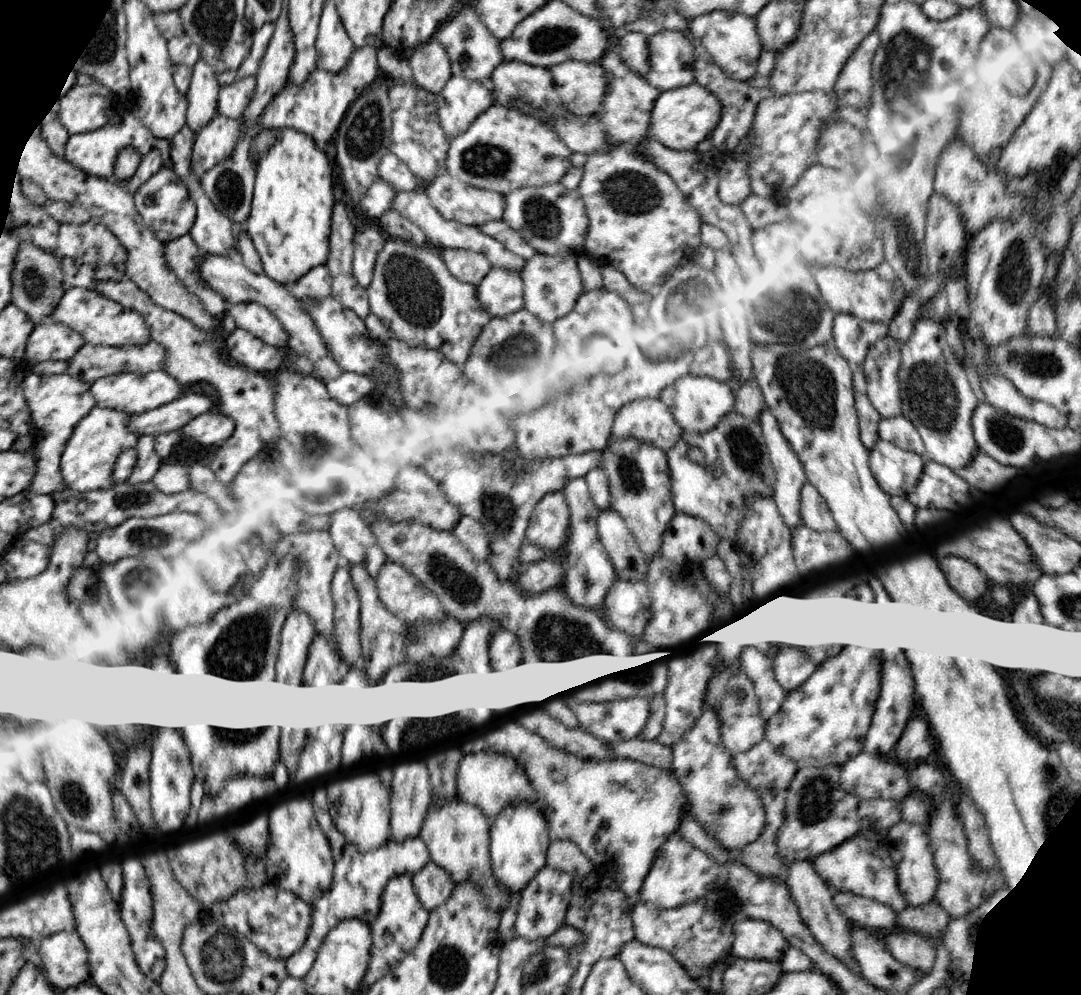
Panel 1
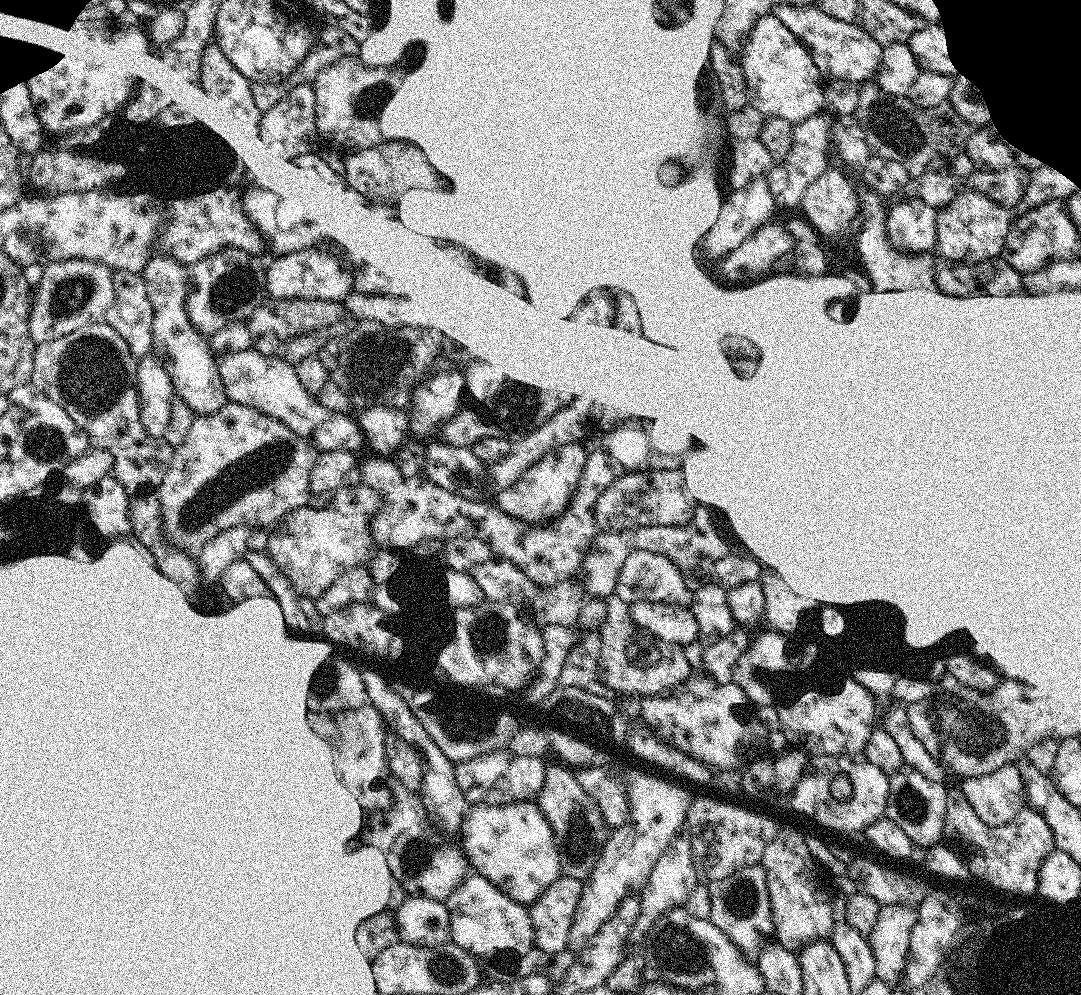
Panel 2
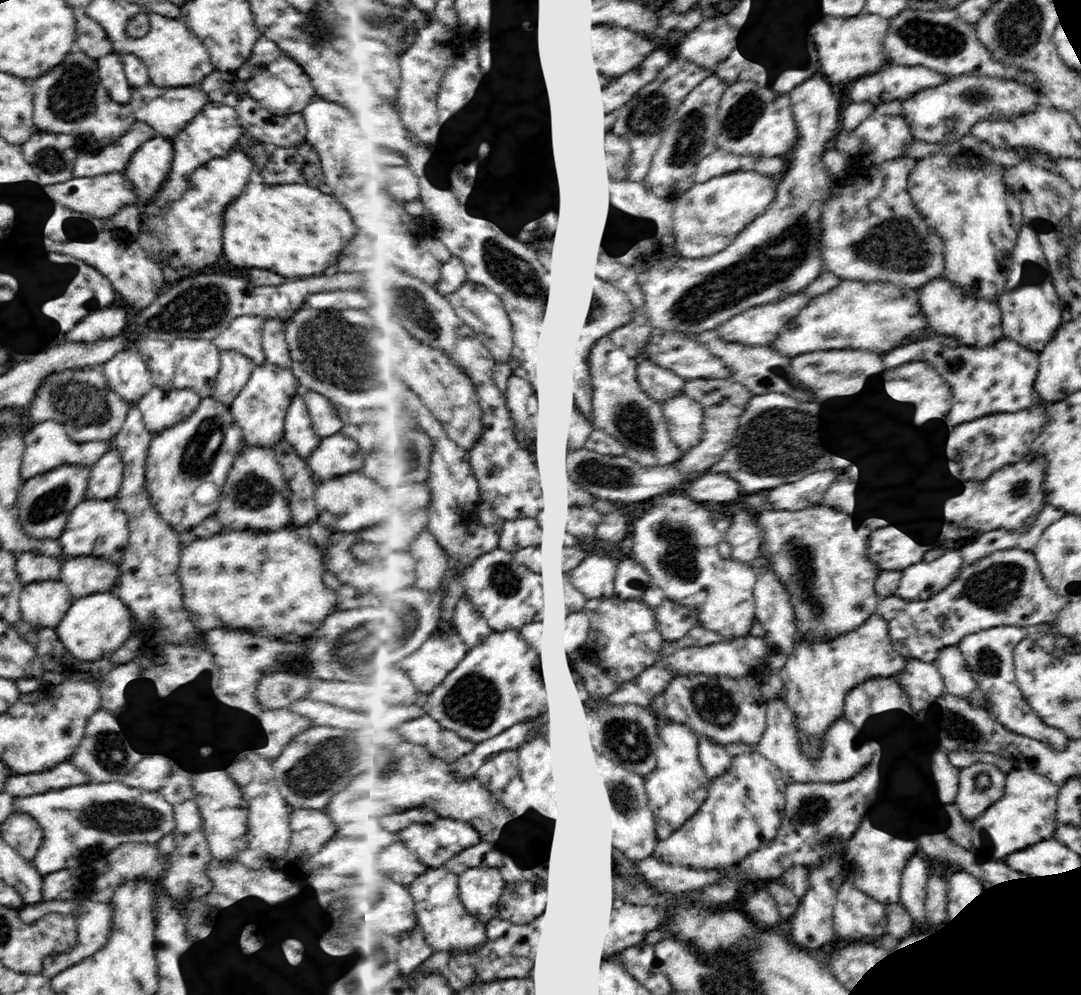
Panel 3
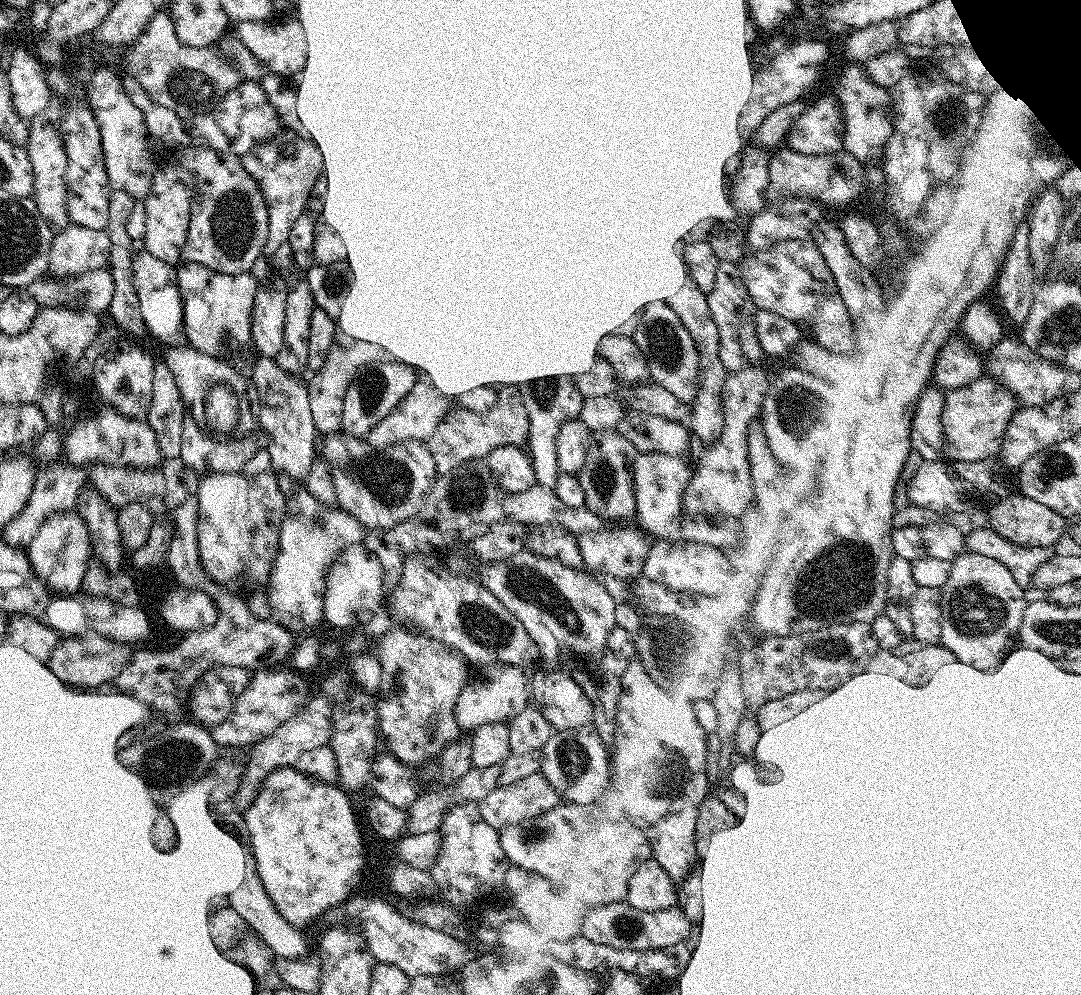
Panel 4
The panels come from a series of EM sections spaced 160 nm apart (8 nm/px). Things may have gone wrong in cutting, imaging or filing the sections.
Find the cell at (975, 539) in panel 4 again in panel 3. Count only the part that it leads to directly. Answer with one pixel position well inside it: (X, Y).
(413, 951)

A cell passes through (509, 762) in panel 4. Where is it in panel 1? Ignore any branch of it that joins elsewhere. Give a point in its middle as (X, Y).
(498, 229)

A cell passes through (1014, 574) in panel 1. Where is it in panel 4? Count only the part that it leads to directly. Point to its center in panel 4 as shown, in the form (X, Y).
(974, 419)

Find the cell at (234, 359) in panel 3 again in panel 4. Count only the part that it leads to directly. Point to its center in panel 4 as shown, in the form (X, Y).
(420, 852)

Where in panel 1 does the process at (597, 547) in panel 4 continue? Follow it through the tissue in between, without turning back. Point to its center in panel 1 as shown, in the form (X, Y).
(651, 420)

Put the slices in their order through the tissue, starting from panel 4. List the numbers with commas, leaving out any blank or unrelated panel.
4, 1, 3, 2

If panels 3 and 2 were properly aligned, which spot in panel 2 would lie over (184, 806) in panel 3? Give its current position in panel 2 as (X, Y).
(663, 913)

